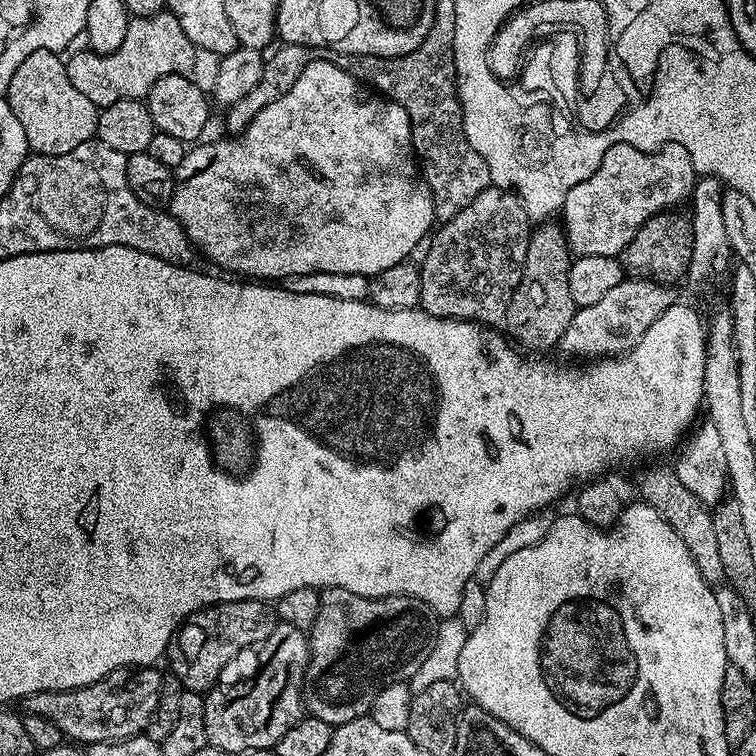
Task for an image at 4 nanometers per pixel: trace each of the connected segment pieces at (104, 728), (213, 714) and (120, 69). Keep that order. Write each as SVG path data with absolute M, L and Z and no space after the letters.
M144 666L139 670L120 668L85 688L72 688L69 692L39 692L27 697L27 715L54 722L69 741L80 746L129 740L145 731L159 704L165 677L160 676L158 669L156 666Z
M277 623L276 629L268 635L262 645L262 651L268 661L260 668L257 676L236 684L223 692L217 686L204 696L206 706L206 738L209 748L217 748L226 754L232 752L260 752L263 748L275 749L278 738L290 730L305 715L304 671L308 669L308 638L305 632L289 624Z
M161 10L153 16L129 19L123 48L105 56L91 50L73 51L73 56L66 60L66 74L70 74L70 83L85 98L90 98L97 109L102 109L123 100L144 100L154 82L158 82L158 78L166 78L166 74L188 74L195 64L196 50L190 38L186 38L186 30L182 30L176 15Z

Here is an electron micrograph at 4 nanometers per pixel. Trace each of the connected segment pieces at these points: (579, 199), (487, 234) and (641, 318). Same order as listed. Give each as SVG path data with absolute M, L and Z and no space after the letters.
M667 143L653 152L630 146L629 144L615 144L602 154L602 162L590 174L586 182L578 182L570 194L566 194L562 209L562 227L564 236L568 239L568 249L573 257L577 256L615 256L619 257L624 247L638 234L638 230L652 216L659 212L667 212L689 199L692 188L697 182L697 174L690 162L690 154L681 144Z
M495 186L482 190L482 194L478 194L470 206L454 214L454 218L443 221L435 229L431 237L432 245L430 240L424 261L418 264L422 282L420 307L432 316L450 316L453 320L470 320L485 326L499 325L510 306L514 290L524 276L526 250L533 231L533 221L515 192Z
M625 278L618 286L611 288L594 306L582 306L576 309L574 318L570 318L570 326L562 334L558 345L559 351L564 352L593 352L593 357L615 358L626 354L654 326L656 319L677 303L677 289L658 280L641 280Z

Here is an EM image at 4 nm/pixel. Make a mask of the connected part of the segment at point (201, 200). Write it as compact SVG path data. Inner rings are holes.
M327 58L307 64L302 74L298 74L294 86L290 86L290 90L286 90L282 98L258 110L256 117L244 128L239 138L228 139L232 140L212 140L209 144L200 142L185 151L184 161L174 169L176 188L172 192L170 201L172 216L186 230L192 247L199 250L206 259L213 260L218 267L225 268L228 271L225 273L235 274L240 278L251 278L256 282L286 282L291 276L319 272L362 274L371 278L382 270L390 270L394 266L405 263L411 257L408 255L420 243L423 245L426 237L433 231L436 203L432 201L432 191L429 190L423 178L422 169L416 158L410 114L406 114L401 104L365 86L356 77L351 76L345 68L331 64Z

